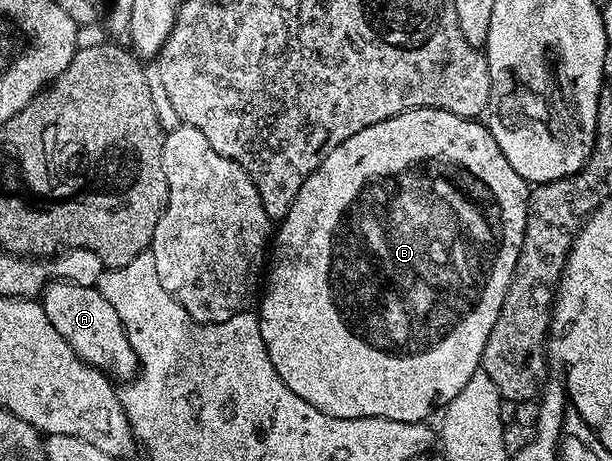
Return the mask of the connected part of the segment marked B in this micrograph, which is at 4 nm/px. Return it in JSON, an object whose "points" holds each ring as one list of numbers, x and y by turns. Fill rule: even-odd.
{"points":[[409,109,383,123,363,127,363,131,339,143,339,147,335,147,335,151,331,151,305,180,303,187,299,187,299,195,295,195,291,207,280,218,281,230,275,233,277,262,268,266,267,280,260,294,259,316,267,355,279,379,283,379,299,399,307,399,311,407,335,419,386,417,396,421,428,422,433,409,444,410,451,399,467,387,467,379,481,369,487,335,491,335,491,327,495,327,495,319,499,319,503,295,507,295,523,247,530,188,530,182,525,181,523,175,507,163,507,155,499,151,499,143,495,143,488,124,472,117,451,115,451,111]]}

